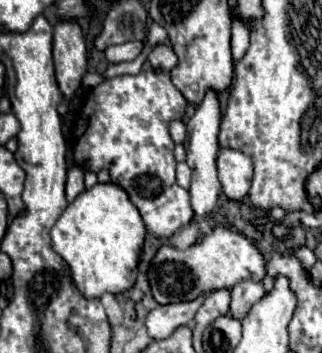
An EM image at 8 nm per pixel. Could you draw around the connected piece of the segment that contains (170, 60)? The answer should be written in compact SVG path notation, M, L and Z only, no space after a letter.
M158 46L148 54L148 62L152 64L152 68L156 70L172 70L178 64L178 56L174 54L172 48L166 46Z

